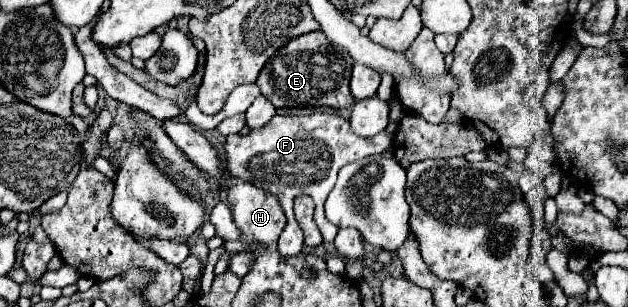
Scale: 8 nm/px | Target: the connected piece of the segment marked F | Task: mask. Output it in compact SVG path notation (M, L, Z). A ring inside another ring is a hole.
M309 114L309 116L275 116L265 130L251 130L249 136L227 136L227 174L245 178L255 186L261 186L275 194L285 210L287 226L278 240L278 251L283 256L295 256L304 246L304 234L297 226L293 214L293 200L307 194L315 200L317 210L323 208L329 192L335 186L337 172L353 160L361 160L373 154L393 150L393 136L381 132L375 138L357 138L349 126L349 120L337 114Z

